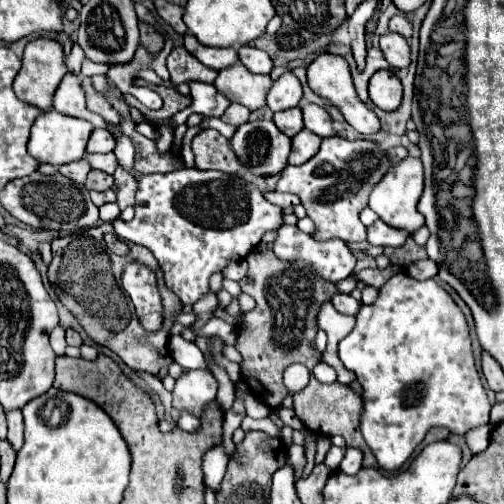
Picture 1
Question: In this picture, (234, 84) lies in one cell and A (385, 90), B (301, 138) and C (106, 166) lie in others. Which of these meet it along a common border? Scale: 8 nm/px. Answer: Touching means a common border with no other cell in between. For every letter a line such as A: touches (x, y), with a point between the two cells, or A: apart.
A: apart
B: apart
C: apart

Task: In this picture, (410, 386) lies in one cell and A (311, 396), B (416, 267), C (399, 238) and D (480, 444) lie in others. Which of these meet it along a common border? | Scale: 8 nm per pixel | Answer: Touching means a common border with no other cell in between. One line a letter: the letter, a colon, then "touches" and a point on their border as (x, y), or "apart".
A: touches (363, 436)
B: touches (415, 278)
C: apart
D: touches (475, 427)

